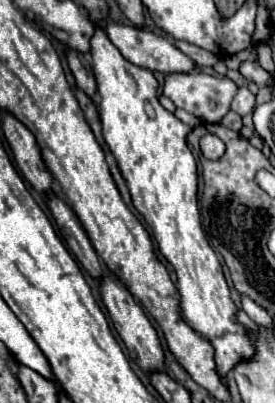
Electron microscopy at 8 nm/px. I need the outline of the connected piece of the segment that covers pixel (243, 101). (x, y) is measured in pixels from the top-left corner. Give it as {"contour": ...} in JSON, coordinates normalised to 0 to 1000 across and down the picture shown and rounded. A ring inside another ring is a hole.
{"contour":[[[869,216],[862,236],[847,241],[840,270],[869,285],[898,285],[898,280],[920,275],[920,266],[927,266],[927,236],[898,216]]]}

